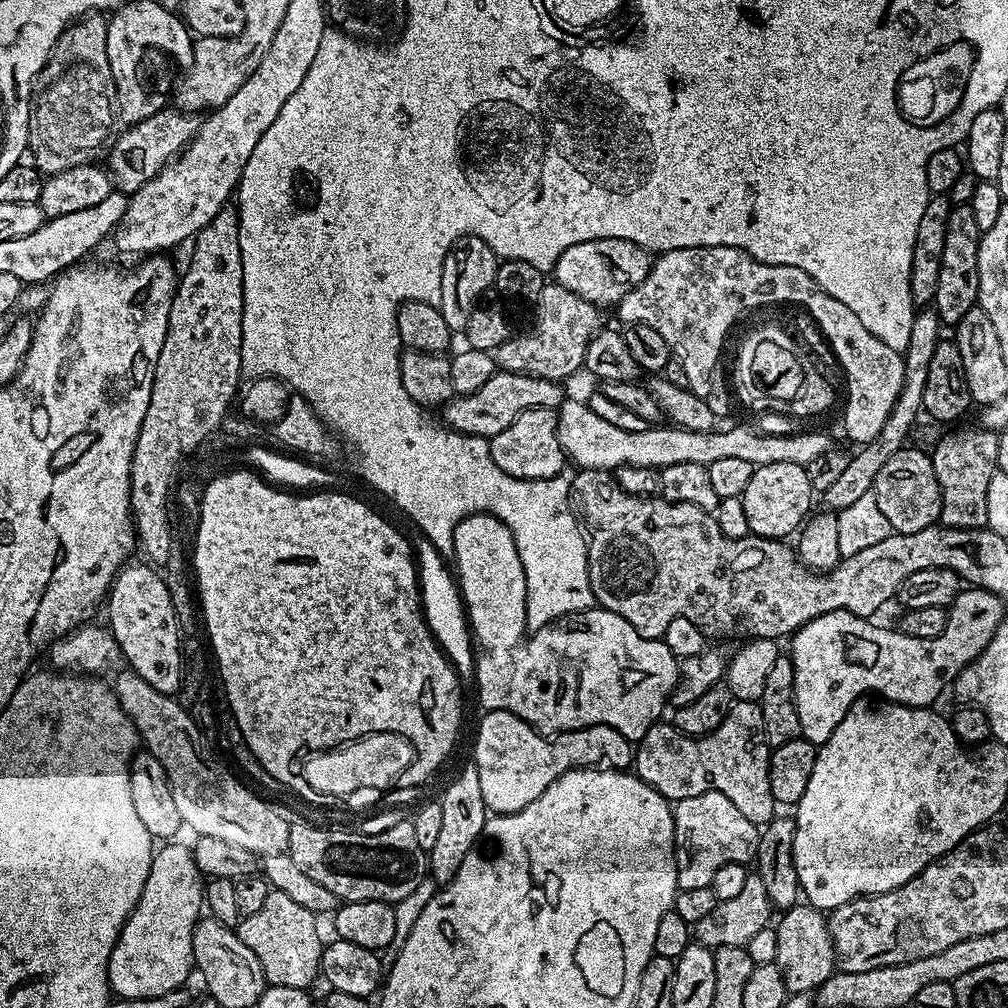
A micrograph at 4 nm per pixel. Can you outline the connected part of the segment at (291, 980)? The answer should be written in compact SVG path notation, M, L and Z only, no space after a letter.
M272 890L266 902L254 914L243 917L234 930L254 950L264 971L264 979L271 986L294 986L305 990L320 976L320 956L324 944L320 928L316 925L317 913L298 906L294 898Z

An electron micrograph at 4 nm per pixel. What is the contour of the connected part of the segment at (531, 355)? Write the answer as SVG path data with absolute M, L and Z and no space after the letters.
M555 282L544 283L534 302L534 308L536 308L536 321L533 322L532 329L522 333L521 336L512 334L508 340L496 348L494 359L497 365L506 372L527 372L528 375L537 376L543 380L564 382L567 376L574 375L578 370L581 371L587 346L602 328L602 324L600 324L601 309Z

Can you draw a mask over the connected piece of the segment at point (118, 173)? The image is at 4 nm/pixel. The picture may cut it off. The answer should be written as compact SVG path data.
M176 106L166 107L158 114L150 114L150 118L142 122L127 125L106 161L115 187L125 194L131 194L146 186L146 182L153 180L169 162L187 148L195 139L197 129L197 117Z

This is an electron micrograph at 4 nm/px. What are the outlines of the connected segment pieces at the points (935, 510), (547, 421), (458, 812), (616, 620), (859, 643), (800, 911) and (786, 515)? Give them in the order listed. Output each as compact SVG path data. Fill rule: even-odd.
M905 446L890 458L886 458L886 466L882 466L882 470L878 470L878 478L874 478L871 493L877 499L878 507L892 527L893 533L918 534L918 530L931 528L939 521L940 487L934 474L931 455L927 451L919 452L916 448Z
M531 408L518 414L518 418L502 430L502 434L491 437L490 454L492 460L498 462L498 470L506 470L507 476L523 480L549 480L561 475L565 471L566 457L556 429L556 412L550 408Z
M476 767L462 769L457 774L456 781L445 790L439 803L442 806L442 827L438 833L438 842L430 853L430 876L433 881L437 880L437 885L443 886L449 884L454 874L458 874L466 854L477 847L478 841L484 835L486 809Z
M589 610L587 612L569 612L567 616L560 617L551 626L535 629L531 633L525 644L516 644L513 648L496 648L493 652L488 652L484 657L482 655L476 660L476 680L475 691L480 691L481 709L484 710L506 710L518 718L522 718L526 723L532 725L537 732L545 734L559 734L561 732L572 732L576 728L589 728L595 724L610 726L618 730L626 739L638 742L650 730L652 724L661 719L664 712L664 704L669 703L672 691L676 688L676 682L680 679L680 664L678 657L664 644L663 639L651 640L645 636L640 636L626 618L607 610Z
M975 586L965 587L956 597L953 598L950 607L947 609L948 621L942 630L942 634L938 634L934 638L910 638L906 634L902 634L898 630L892 632L888 628L879 628L878 625L872 624L871 619L855 616L849 612L831 612L830 614L822 614L818 618L814 618L810 622L806 622L801 628L796 629L791 637L792 649L790 655L792 665L794 666L794 698L796 699L796 709L798 710L798 722L800 723L800 736L805 740L809 740L811 744L821 745L828 741L830 734L834 734L834 730L838 726L838 722L842 722L844 715L850 710L850 706L855 700L867 697L869 694L875 694L877 697L883 698L885 701L894 704L907 704L910 708L927 708L935 705L935 700L944 692L944 687L951 685L956 679L956 675L963 670L967 664L970 664L974 658L978 658L978 654L982 654L982 650L990 642L990 638L994 638L994 634L998 630L998 626L1006 619L1005 601L995 596L992 592L987 592L985 588L977 588Z
M797 902L783 913L780 924L775 925L778 950L775 963L782 976L782 982L789 994L806 992L809 994L823 989L836 968L836 955L832 946L832 936L828 932L825 913L807 902Z
M770 462L753 467L750 482L740 497L749 533L771 540L788 538L792 531L793 535L803 525L813 511L812 496L814 497L814 489L808 477L808 469L803 464Z

